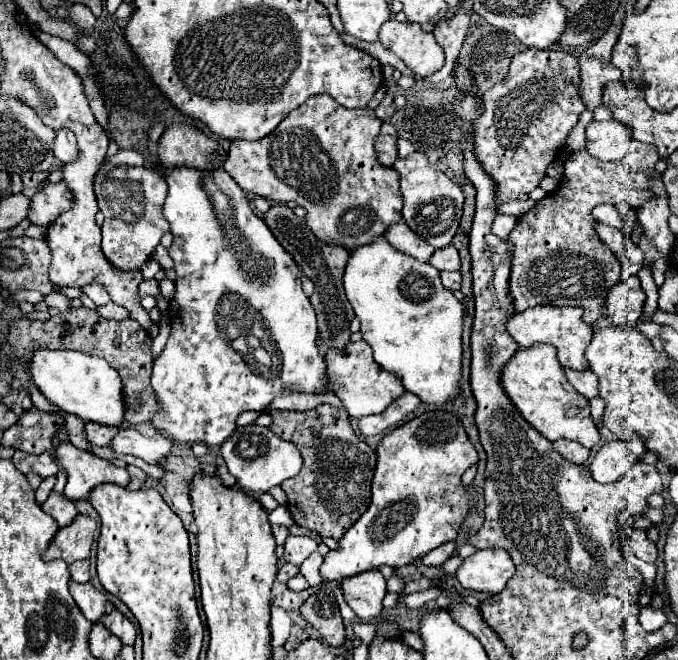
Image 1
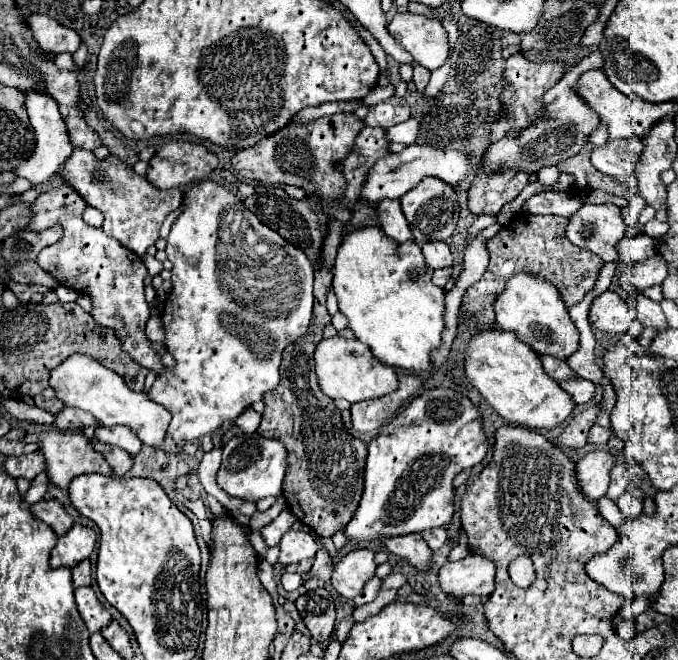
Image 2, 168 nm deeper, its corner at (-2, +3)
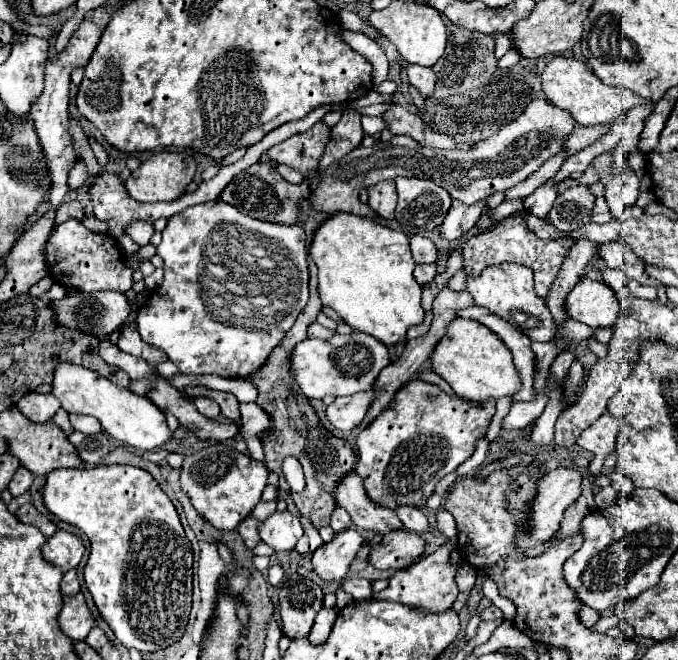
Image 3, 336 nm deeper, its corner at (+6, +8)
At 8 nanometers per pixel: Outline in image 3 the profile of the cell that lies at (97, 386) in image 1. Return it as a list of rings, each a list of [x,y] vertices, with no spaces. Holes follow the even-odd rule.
[[[67,362],[59,364],[53,378],[53,396],[59,398],[61,406],[67,412],[87,414],[97,418],[101,428],[111,438],[123,442],[125,446],[133,446],[137,450],[155,450],[173,438],[173,432],[169,430],[163,412],[147,396],[137,396],[129,388],[115,386],[107,378],[83,366],[75,366]]]

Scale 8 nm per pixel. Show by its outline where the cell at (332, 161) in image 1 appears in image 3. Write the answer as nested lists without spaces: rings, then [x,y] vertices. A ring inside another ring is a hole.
[[[317,122],[311,130],[287,138],[285,142],[273,146],[267,154],[273,162],[287,164],[307,176],[309,172],[317,170],[319,158],[323,156],[325,144],[329,140],[329,132],[331,128],[327,124]]]

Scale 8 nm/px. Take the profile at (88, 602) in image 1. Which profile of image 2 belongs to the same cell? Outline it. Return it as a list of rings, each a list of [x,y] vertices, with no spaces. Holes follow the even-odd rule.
[[[77,587],[75,589],[75,603],[77,603],[77,609],[79,609],[79,613],[91,633],[101,631],[105,625],[109,625],[113,621],[111,613],[95,597],[95,591],[91,587]]]

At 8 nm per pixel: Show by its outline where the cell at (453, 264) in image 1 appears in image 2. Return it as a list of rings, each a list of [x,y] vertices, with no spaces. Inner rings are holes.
[[[439,241],[439,243],[425,243],[423,245],[423,255],[425,255],[429,267],[433,267],[433,269],[441,269],[441,267],[451,267],[453,265],[451,249],[443,241]]]

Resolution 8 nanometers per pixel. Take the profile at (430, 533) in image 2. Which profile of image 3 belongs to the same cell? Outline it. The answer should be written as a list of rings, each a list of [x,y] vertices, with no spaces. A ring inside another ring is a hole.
[[[403,506],[403,508],[397,508],[395,510],[397,518],[401,518],[403,526],[411,532],[417,532],[417,534],[423,534],[429,530],[429,522],[425,518],[425,514],[417,508],[411,508],[411,506]]]

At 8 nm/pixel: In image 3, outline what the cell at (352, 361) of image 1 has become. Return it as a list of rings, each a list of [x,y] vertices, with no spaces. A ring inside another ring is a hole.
[[[351,332],[347,336],[333,334],[329,340],[307,338],[293,348],[289,360],[303,396],[309,400],[321,400],[325,396],[349,396],[371,390],[379,372],[389,364],[389,352],[377,338],[365,336],[363,332]]]

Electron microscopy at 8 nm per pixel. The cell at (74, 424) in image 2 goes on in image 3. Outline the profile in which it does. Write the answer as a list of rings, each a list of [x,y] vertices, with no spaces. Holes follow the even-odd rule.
[[[29,392],[15,406],[19,408],[19,412],[25,418],[29,418],[31,422],[37,422],[37,424],[51,420],[53,414],[61,408],[59,400],[53,394],[37,394],[37,392]]]

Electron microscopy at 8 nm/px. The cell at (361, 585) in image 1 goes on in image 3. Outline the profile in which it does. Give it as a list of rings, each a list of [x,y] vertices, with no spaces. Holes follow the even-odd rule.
[[[347,528],[335,534],[333,540],[325,542],[311,554],[313,570],[323,580],[341,582],[349,572],[349,564],[357,556],[357,550],[361,544],[363,544],[363,536],[353,528]]]

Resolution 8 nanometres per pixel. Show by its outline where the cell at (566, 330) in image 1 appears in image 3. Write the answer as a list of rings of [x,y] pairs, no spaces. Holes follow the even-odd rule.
[[[507,262],[489,266],[477,276],[467,276],[465,284],[477,306],[485,306],[487,310],[505,318],[515,330],[527,334],[531,340],[537,340],[537,342],[553,340],[553,334],[555,334],[553,316],[547,310],[545,300],[535,294],[533,272],[529,268],[521,264],[507,264]]]

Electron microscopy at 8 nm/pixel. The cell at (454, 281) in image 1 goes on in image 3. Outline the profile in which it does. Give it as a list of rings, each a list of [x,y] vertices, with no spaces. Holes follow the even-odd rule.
[[[423,264],[423,266],[415,266],[413,278],[415,278],[421,286],[425,286],[425,284],[429,284],[429,282],[435,278],[435,268],[437,268],[437,264]]]

